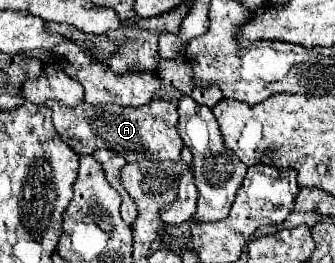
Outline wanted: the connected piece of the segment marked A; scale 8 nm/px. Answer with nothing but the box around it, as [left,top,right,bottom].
[46,98,184,162]

